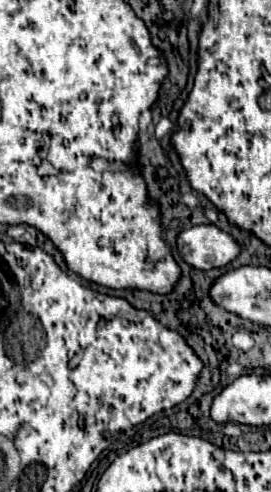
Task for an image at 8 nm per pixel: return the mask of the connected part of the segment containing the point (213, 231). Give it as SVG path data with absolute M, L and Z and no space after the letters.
M215 224L183 230L177 238L177 248L181 258L199 270L223 268L241 254L239 242Z

